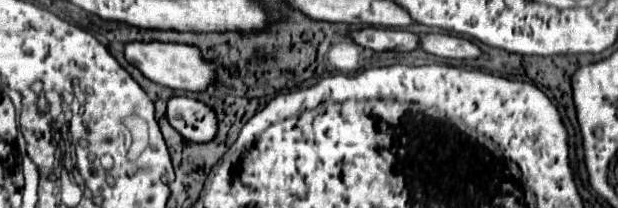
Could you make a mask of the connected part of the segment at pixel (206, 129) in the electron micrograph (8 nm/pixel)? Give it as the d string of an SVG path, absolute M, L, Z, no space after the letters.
M174 96L168 102L168 122L190 142L212 142L218 132L214 108L188 96Z

